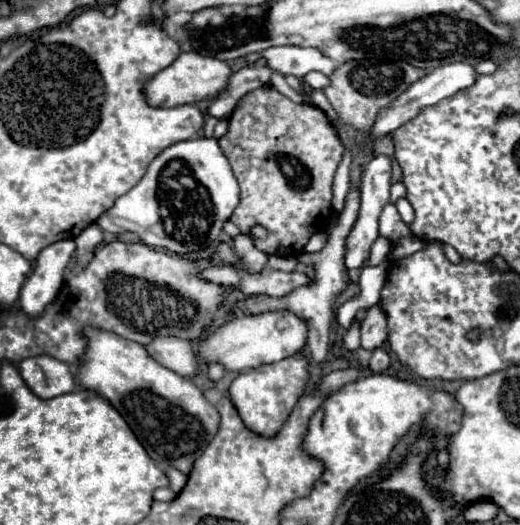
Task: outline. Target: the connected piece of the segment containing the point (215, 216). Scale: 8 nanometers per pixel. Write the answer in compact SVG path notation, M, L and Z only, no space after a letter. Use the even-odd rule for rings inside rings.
M214 137L190 139L164 149L150 163L142 181L116 199L116 203L98 217L96 225L114 235L118 235L118 229L124 231L124 227L130 227L130 231L136 231L148 247L190 255L204 251L218 241L222 227L232 217L238 201L238 181L228 159L222 155L218 141ZM170 157L178 157L178 165L176 161L170 161Z

